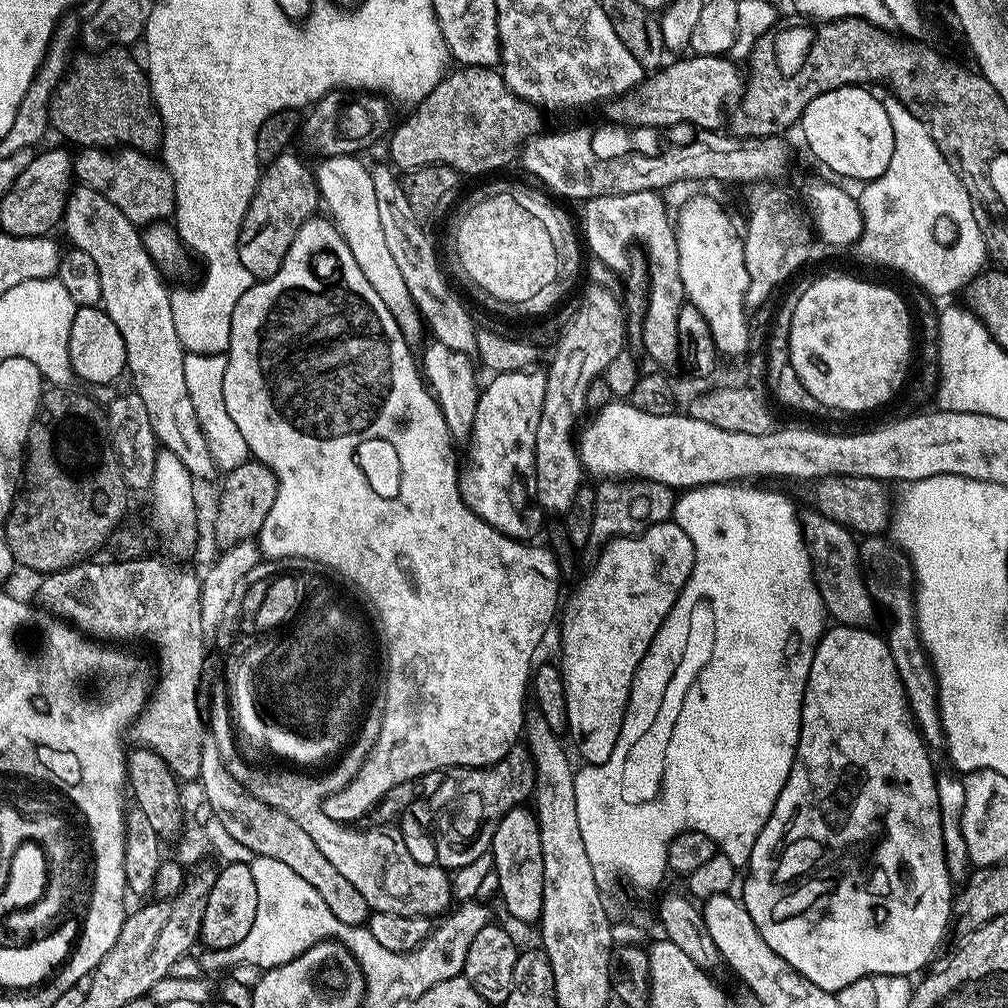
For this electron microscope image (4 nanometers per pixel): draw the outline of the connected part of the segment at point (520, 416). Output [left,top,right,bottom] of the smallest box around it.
[459,370,548,541]

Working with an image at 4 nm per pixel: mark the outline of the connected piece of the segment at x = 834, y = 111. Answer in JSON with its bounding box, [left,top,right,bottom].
[798,86,894,182]

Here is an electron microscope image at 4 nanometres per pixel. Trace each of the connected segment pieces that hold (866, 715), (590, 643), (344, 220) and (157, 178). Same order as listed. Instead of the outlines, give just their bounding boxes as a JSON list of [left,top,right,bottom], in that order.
[[742,624,954,994],[560,522,694,764],[314,156,422,338],[74,146,176,226]]

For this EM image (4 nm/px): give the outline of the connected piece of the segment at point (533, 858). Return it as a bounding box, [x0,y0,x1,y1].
[492,806,544,923]

